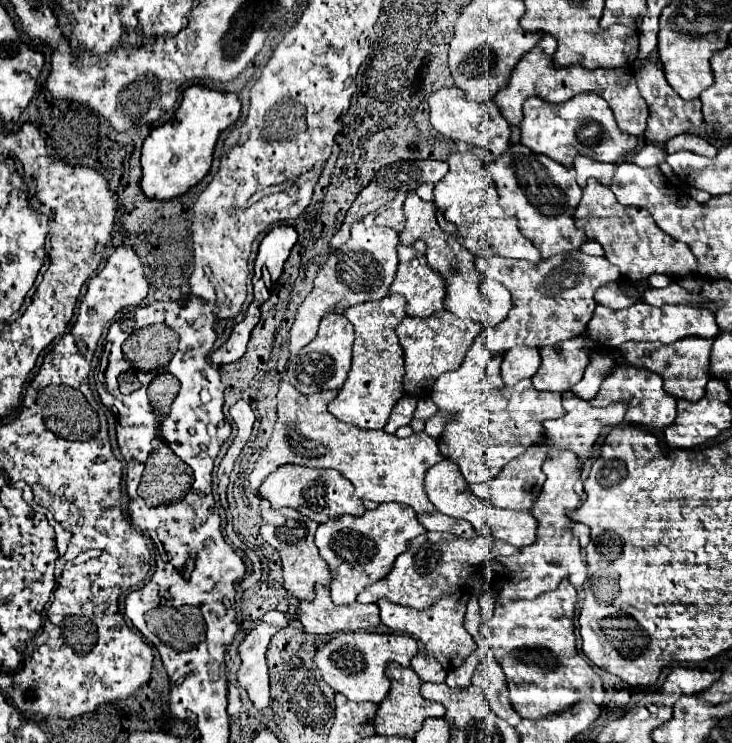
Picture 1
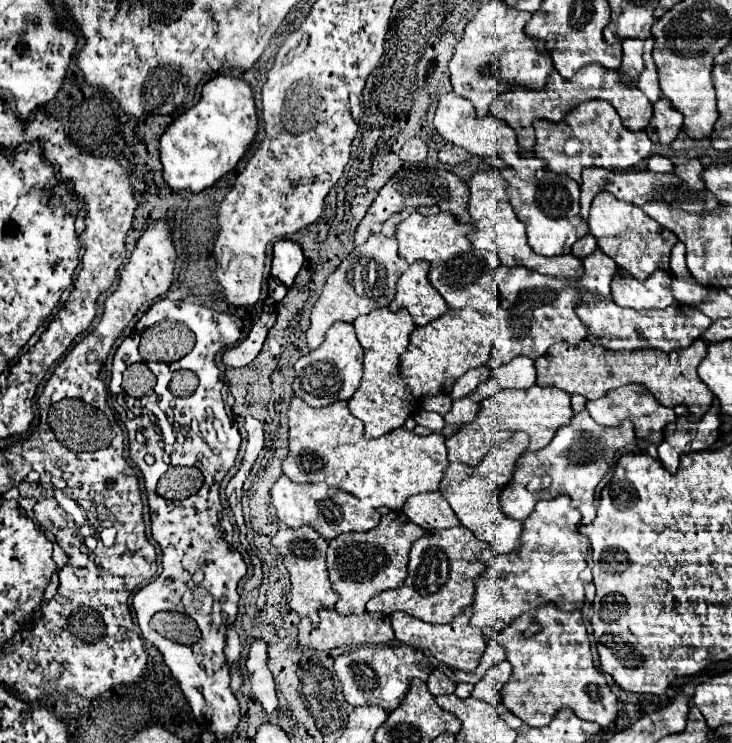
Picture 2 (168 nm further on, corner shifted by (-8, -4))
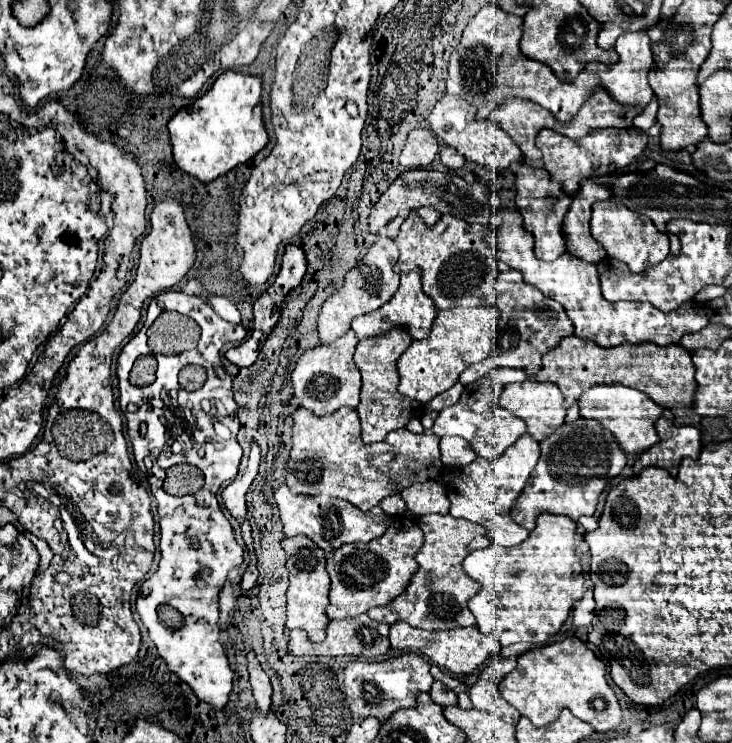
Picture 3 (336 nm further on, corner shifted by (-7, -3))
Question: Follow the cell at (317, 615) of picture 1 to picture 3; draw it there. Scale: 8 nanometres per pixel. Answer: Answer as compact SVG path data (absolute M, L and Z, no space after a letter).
M367 614L343 620L331 620L323 644L311 644L307 640L307 634L299 630L291 630L291 640L289 640L289 652L293 656L355 656L363 660L373 660L377 656L387 654L387 650L389 650L389 626L375 624L375 620L371 620Z

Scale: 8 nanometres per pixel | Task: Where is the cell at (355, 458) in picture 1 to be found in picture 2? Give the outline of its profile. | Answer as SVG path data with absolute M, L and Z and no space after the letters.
M294 395L288 407L288 419L290 453L282 463L284 475L296 483L326 481L356 495L370 507L386 505L398 511L408 497L438 491L442 473L448 467L446 437L442 433L422 437L400 427L380 439L366 439L362 423L348 411L346 401L314 409Z

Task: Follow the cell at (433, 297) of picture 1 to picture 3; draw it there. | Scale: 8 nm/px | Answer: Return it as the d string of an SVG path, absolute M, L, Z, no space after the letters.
M413 270L407 274L401 274L401 286L387 304L383 304L379 310L375 310L371 314L363 314L363 316L355 318L351 322L351 330L357 334L359 340L363 340L363 338L381 336L383 332L389 332L393 328L401 328L401 330L409 332L409 336L413 340L423 340L429 336L435 316L437 316L437 308L431 304L429 296L423 296L423 290L421 290L421 274L417 270Z

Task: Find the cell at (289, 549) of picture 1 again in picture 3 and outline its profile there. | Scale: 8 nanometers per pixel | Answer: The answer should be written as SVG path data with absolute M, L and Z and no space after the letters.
M293 536L285 538L281 542L285 554L287 554L287 564L285 568L289 570L289 590L287 590L287 622L285 626L289 630L305 630L307 638L311 642L323 642L325 640L325 630L329 618L325 616L327 608L327 594L329 594L329 574L325 570L325 552L321 548L315 548L307 536Z

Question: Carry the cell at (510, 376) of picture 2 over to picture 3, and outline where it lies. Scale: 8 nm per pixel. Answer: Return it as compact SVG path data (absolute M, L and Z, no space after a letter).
M497 368L491 374L483 376L483 380L477 380L475 384L465 386L465 392L461 394L461 400L449 408L443 408L433 422L433 432L437 436L461 436L469 442L473 452L489 462L495 462L503 456L503 452L515 444L517 438L521 438L527 432L527 424L517 416L497 416L491 414L495 404L499 402L499 394L505 384L509 382L523 382L527 376L523 372L513 368Z

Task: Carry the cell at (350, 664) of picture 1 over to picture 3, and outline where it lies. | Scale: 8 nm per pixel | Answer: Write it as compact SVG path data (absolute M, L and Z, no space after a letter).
M407 652L397 658L389 660L355 660L349 662L345 668L345 696L349 710L355 718L367 718L373 716L381 724L389 720L389 716L395 710L401 708L413 708L417 704L419 692L429 692L433 684L433 676L429 672L429 662L425 662L421 656Z

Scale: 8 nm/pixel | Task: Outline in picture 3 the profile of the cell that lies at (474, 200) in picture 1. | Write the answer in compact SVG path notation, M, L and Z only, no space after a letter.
M507 208L501 212L501 218L503 218L501 228L497 230L495 236L491 236L493 246L497 246L499 260L511 266L513 270L519 270L525 282L539 288L547 298L555 298L557 302L561 302L567 316L573 320L575 336L583 340L593 340L603 348L619 346L625 342L631 344L653 342L659 346L667 346L667 344L677 344L683 334L699 332L709 324L703 306L697 302L683 304L683 308L677 308L675 312L669 314L663 314L651 304L643 304L643 302L607 302L601 294L599 274L595 264L575 260L575 256L569 254L563 254L553 262L543 262L535 258L531 248L531 238L527 232L523 232L523 218L517 214L517 210Z

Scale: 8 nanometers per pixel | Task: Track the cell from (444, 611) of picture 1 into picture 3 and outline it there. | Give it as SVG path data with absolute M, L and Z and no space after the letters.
M395 624L391 626L391 648L395 650L419 650L417 654L427 656L433 664L439 668L451 672L451 674L471 674L475 672L491 654L497 654L501 650L499 640L495 636L483 634L477 626L471 628L457 628L457 630L447 630L447 632L427 632L427 630L417 630L411 628L409 624Z

